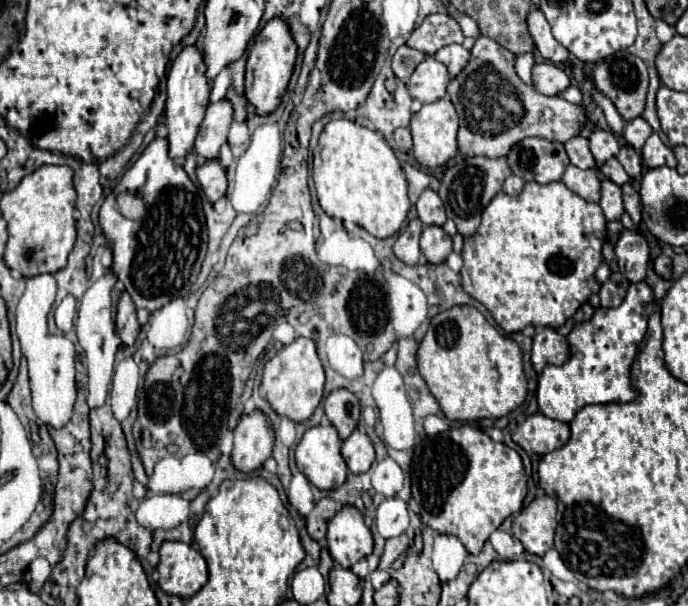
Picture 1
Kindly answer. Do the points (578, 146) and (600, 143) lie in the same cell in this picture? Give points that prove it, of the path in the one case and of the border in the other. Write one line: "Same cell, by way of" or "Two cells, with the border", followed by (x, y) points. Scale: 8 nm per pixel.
Two cells, with the border (588, 135), (590, 141), (590, 150), (593, 154), (593, 157), (595, 158), (596, 164), (598, 165), (599, 169)

